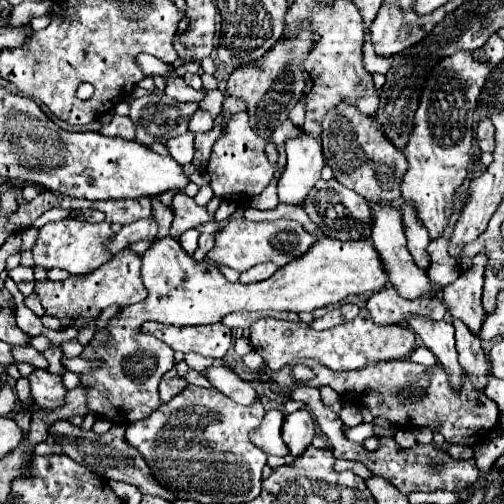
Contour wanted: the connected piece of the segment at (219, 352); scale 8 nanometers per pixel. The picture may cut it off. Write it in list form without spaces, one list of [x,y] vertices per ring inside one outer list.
[[[145,322],[141,330],[163,340],[173,350],[197,352],[213,358],[223,358],[233,344],[231,330],[221,322],[209,326],[169,326],[159,322]]]

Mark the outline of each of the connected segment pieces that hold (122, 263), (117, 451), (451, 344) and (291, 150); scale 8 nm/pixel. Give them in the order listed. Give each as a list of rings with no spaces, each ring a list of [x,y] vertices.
[[[127,248],[127,250],[121,250],[119,254],[115,254],[111,258],[111,262],[105,262],[103,266],[99,266],[97,270],[93,270],[89,274],[69,276],[67,280],[61,280],[61,282],[53,282],[53,280],[37,282],[35,284],[35,294],[41,298],[41,304],[43,304],[47,316],[59,318],[63,328],[73,326],[81,332],[91,322],[95,322],[95,318],[99,318],[99,314],[105,308],[109,308],[111,304],[117,304],[119,308],[125,308],[129,304],[145,300],[148,291],[141,282],[139,264],[141,264],[140,255],[133,254]]]
[[[57,420],[49,426],[49,436],[63,448],[63,452],[69,458],[73,458],[81,466],[101,474],[101,478],[105,478],[105,480],[119,480],[119,482],[133,484],[143,494],[163,496],[163,498],[169,498],[169,500],[175,498],[173,494],[169,494],[169,490],[165,490],[163,486],[159,486],[155,482],[155,478],[151,476],[151,472],[149,472],[145,460],[141,458],[141,454],[137,450],[131,450],[131,446],[125,442],[125,426],[121,426],[121,424],[113,424],[107,434],[99,436],[93,430],[83,430],[79,426],[73,426],[69,420]]]
[[[409,316],[405,318],[407,326],[421,336],[423,344],[437,356],[439,364],[449,374],[449,382],[459,388],[461,386],[461,366],[457,362],[457,350],[455,350],[455,336],[453,326],[449,322],[433,322],[431,318],[423,316]]]
[[[301,128],[297,138],[285,140],[285,152],[287,166],[279,178],[279,202],[301,206],[325,166],[321,138]]]

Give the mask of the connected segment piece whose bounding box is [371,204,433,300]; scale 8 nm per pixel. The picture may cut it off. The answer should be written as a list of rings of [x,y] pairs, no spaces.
[[[377,204],[377,206],[371,206],[371,214],[373,214],[371,240],[373,240],[373,246],[377,248],[377,252],[381,254],[381,260],[389,266],[389,282],[393,284],[393,288],[397,288],[399,294],[403,298],[409,298],[409,300],[419,298],[419,296],[429,296],[429,292],[433,290],[431,282],[427,278],[427,272],[417,268],[417,264],[413,262],[413,258],[411,258],[411,254],[407,250],[399,210],[393,208],[391,204]]]

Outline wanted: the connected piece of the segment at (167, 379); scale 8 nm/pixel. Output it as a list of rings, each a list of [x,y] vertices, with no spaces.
[[[171,368],[163,378],[161,378],[161,384],[159,384],[159,394],[161,394],[161,402],[169,402],[169,398],[177,392],[181,392],[183,388],[187,386],[185,378],[179,378],[177,370]]]

